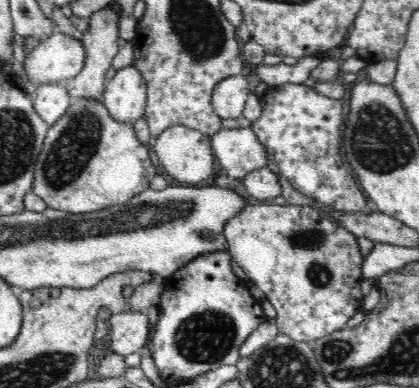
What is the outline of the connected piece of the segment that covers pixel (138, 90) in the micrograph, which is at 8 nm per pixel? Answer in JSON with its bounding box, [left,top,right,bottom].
[102,66,146,123]

